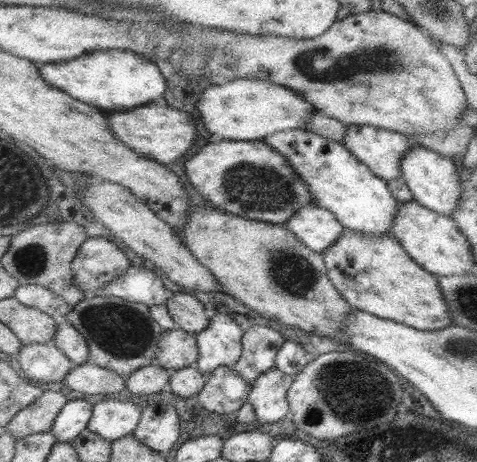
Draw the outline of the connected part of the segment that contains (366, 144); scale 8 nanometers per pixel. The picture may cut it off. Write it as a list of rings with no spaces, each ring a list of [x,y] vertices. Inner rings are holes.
[[[347,124],[347,128],[345,146],[377,176],[385,180],[403,177],[403,159],[414,148],[408,136],[364,124]]]

